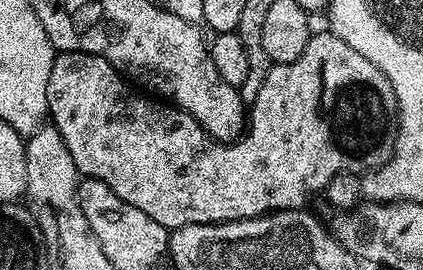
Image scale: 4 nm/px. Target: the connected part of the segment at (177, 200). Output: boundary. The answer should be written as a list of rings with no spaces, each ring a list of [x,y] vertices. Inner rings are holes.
[[[328,29],[321,35],[312,34],[298,61],[269,66],[266,81],[247,112],[244,134],[230,143],[216,142],[181,107],[147,94],[128,95],[127,85],[102,57],[81,51],[59,52],[50,69],[50,85],[46,85],[50,123],[66,141],[81,176],[108,183],[122,201],[169,229],[303,208],[304,202],[319,191],[321,194],[334,177],[375,171],[388,162],[400,129],[396,94],[386,73]]]

